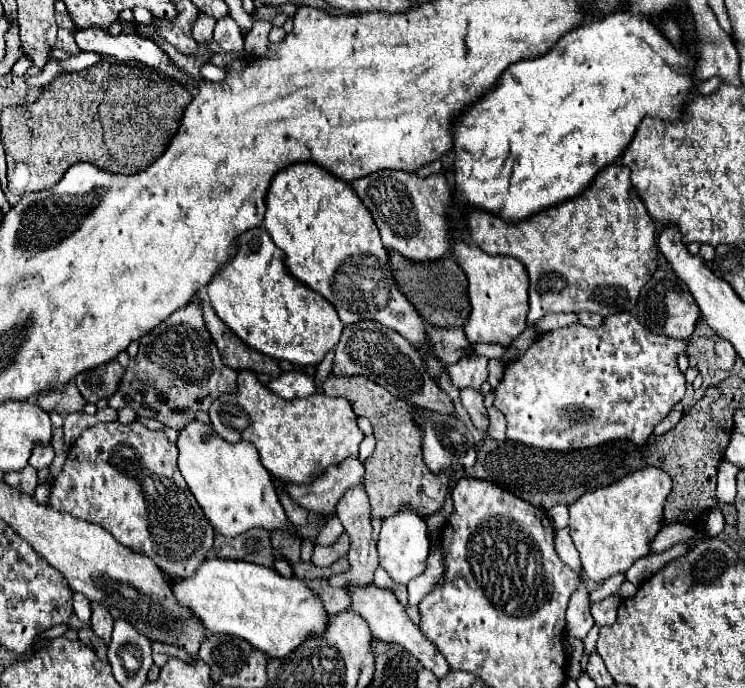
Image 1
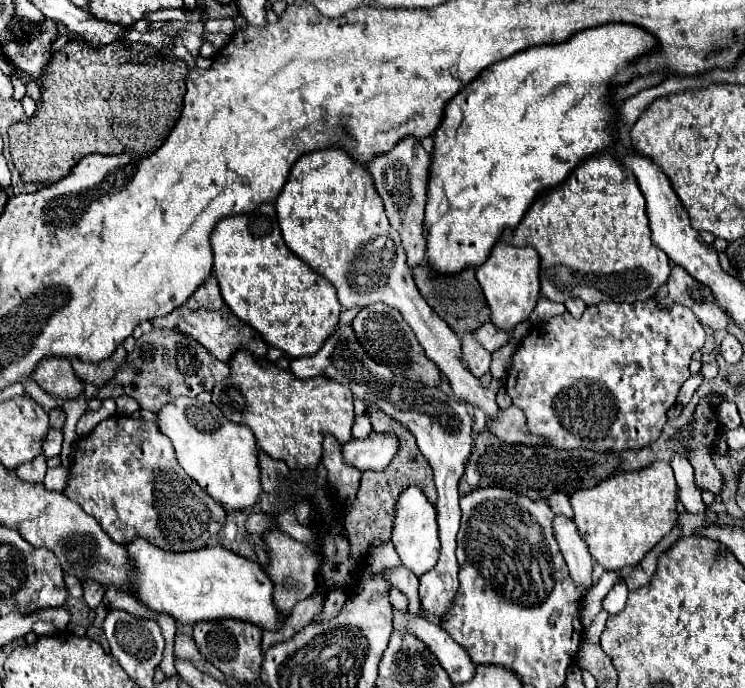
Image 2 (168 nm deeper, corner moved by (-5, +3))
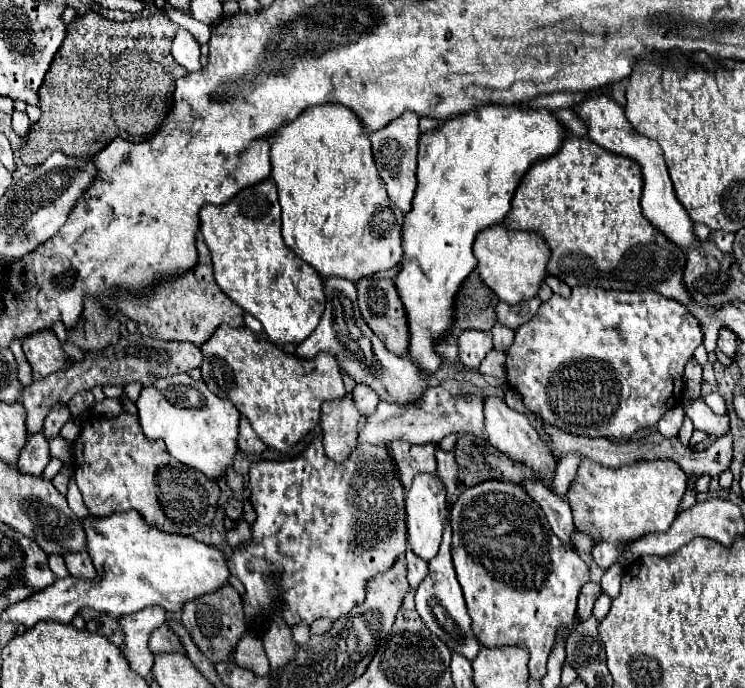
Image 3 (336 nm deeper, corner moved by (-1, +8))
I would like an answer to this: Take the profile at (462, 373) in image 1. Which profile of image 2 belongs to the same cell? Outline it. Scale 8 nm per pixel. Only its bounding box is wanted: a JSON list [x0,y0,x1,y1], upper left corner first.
[462,334,490,378]

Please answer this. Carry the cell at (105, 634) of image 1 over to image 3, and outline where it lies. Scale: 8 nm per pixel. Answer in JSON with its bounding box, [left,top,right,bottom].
[64,551,96,579]

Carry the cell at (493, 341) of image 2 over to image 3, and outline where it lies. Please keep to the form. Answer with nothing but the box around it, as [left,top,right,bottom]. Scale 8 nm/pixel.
[496,297,542,331]

